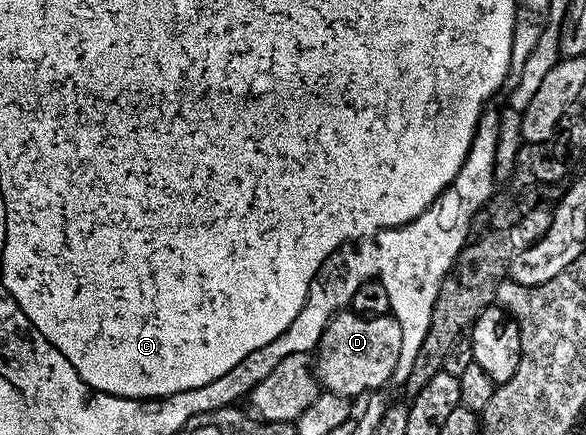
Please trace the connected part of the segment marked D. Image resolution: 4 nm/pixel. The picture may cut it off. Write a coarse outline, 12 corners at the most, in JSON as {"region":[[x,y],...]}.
{"region":[[345,308],[314,366],[327,393],[356,400],[392,382],[402,328]]}

